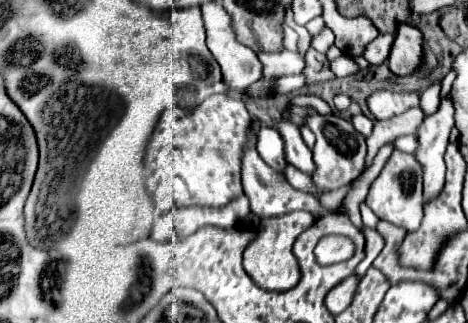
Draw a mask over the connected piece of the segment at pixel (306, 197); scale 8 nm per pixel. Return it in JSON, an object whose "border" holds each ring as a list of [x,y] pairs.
{"border":[[[252,120],[252,136],[250,136],[250,144],[248,144],[248,150],[244,154],[244,164],[242,164],[242,184],[244,184],[244,192],[250,200],[250,210],[258,216],[258,218],[272,218],[272,216],[282,216],[286,212],[294,212],[294,210],[310,210],[314,216],[324,216],[326,212],[318,206],[318,198],[308,194],[308,192],[302,192],[302,190],[296,190],[284,174],[272,170],[266,162],[262,162],[262,158],[258,156],[254,144],[256,144],[256,132],[258,132],[260,124],[256,120]]]}

